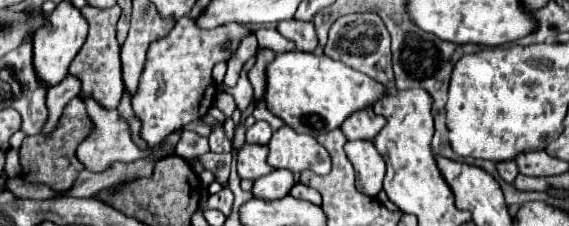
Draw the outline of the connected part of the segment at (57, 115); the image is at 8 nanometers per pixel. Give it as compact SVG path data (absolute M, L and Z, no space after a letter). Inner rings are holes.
M73 75L65 77L65 81L61 81L59 85L51 87L51 91L47 91L47 111L49 111L49 117L47 117L47 125L43 125L41 135L51 135L51 131L57 127L57 123L61 119L63 107L73 97L77 97L79 91L81 91L81 81L77 77L73 77Z

